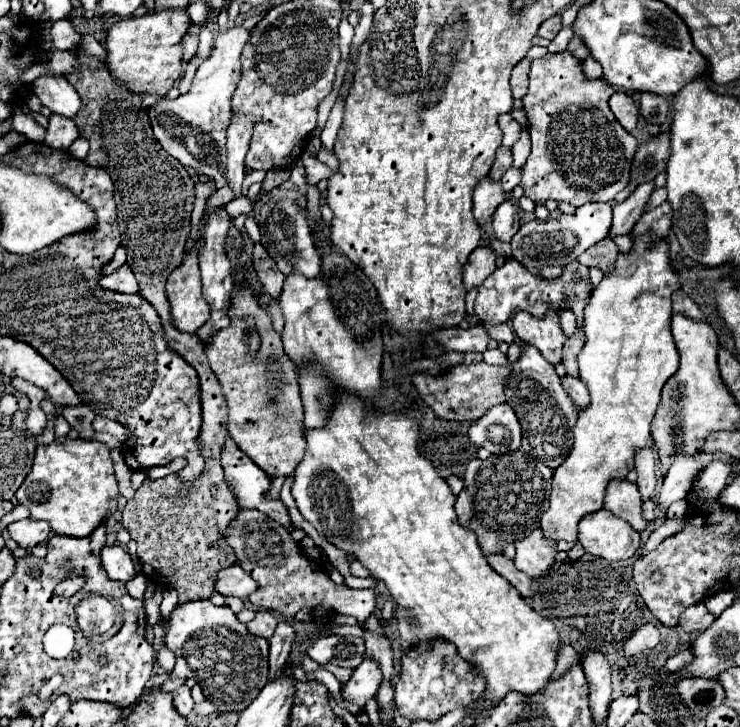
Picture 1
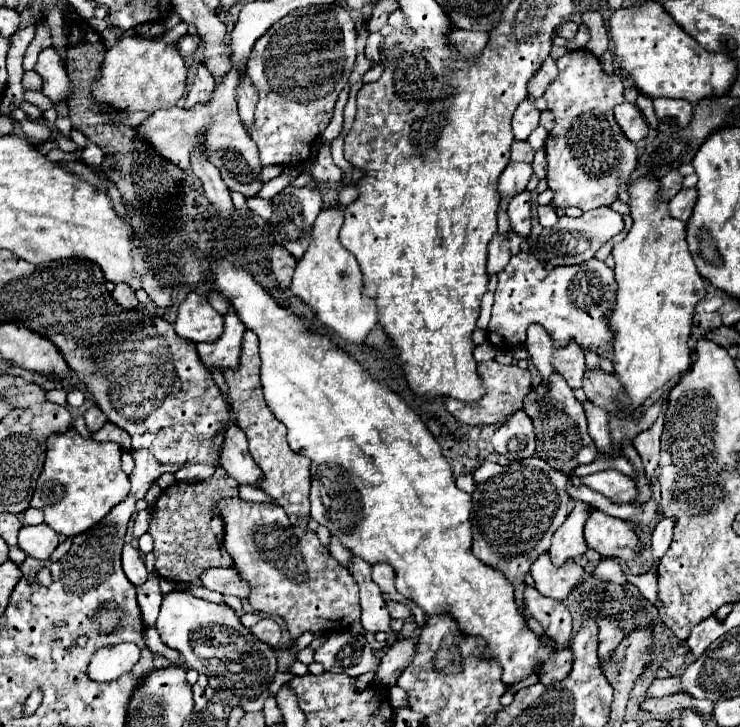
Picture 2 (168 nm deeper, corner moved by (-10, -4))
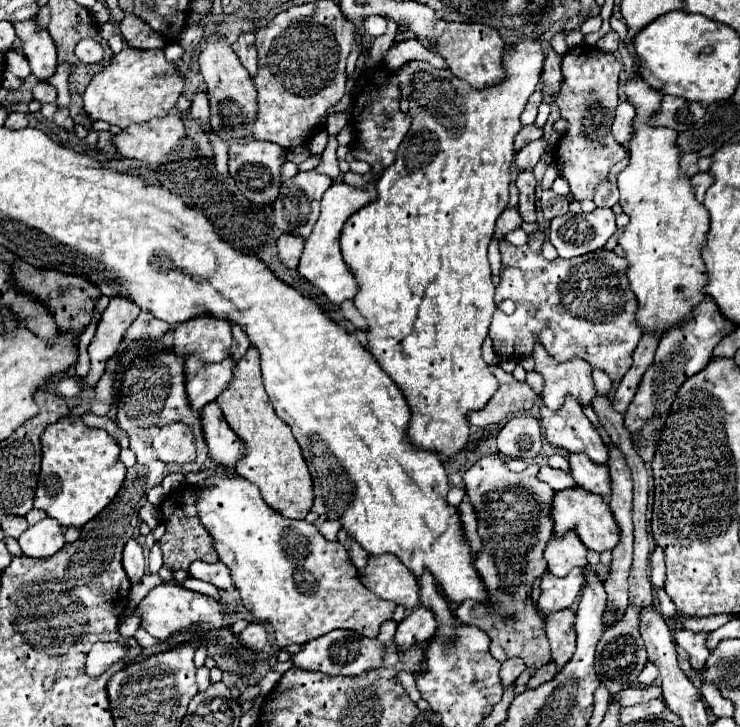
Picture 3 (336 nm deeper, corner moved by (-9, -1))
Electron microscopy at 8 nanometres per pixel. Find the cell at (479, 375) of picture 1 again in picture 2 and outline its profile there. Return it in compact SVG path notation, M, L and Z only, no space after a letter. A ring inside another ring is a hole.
M488 360L488 362L480 362L478 364L478 374L486 386L486 394L476 400L476 402L460 402L454 398L446 398L444 406L446 410L460 422L470 424L470 426L484 426L484 424L500 424L504 422L510 414L514 414L516 410L522 408L522 400L528 394L528 390L532 388L530 384L530 372L522 370L518 366L504 366L498 364L496 360Z

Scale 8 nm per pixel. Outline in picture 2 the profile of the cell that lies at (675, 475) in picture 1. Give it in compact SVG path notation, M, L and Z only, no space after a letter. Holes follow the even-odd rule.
M672 516L662 518L662 520L656 524L656 528L654 528L654 532L652 532L652 558L654 558L654 562L658 562L658 560L666 554L670 542L672 542L674 524L676 524L676 520L674 520Z

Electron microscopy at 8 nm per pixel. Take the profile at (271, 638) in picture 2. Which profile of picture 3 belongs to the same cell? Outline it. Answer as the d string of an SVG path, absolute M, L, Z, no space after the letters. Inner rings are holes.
M251 623L251 625L247 625L247 627L243 629L243 633L239 635L239 643L241 643L243 647L247 647L249 651L259 653L259 651L265 647L265 643L267 643L267 631L265 631L265 627L263 627L261 623Z

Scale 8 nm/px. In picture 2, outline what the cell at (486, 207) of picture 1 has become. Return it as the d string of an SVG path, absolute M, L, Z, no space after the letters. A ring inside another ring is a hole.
M508 164L498 180L498 194L502 198L512 198L526 188L532 176L532 164Z

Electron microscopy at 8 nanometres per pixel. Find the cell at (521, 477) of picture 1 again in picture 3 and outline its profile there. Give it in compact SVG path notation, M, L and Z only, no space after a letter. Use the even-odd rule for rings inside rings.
M493 453L493 455L483 457L481 461L477 461L463 475L465 491L471 497L471 505L475 507L475 511L479 515L479 535L483 539L483 553L475 559L473 567L479 571L479 577L487 589L487 603L465 601L459 605L455 615L461 623L475 625L491 637L489 651L497 661L503 663L513 657L521 657L525 661L527 669L523 671L523 675L519 675L519 683L515 683L515 685L525 685L539 667L549 663L549 643L545 637L545 621L535 611L535 605L531 601L531 589L533 589L533 581L537 581L547 571L547 561L543 559L543 551L547 547L549 535L553 535L551 499L553 499L555 491L547 483L537 479L537 471L539 471L537 463L527 465L527 469L521 473L509 471L509 467L501 459L501 455ZM509 617L513 619L513 623L505 623L505 619L509 619Z

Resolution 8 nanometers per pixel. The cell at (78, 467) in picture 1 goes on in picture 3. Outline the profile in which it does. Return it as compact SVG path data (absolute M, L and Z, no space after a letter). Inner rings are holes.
M67 415L47 427L41 435L41 473L35 493L35 507L57 519L63 527L83 527L117 495L125 479L125 465L119 461L119 445L107 431L91 429L77 415Z

